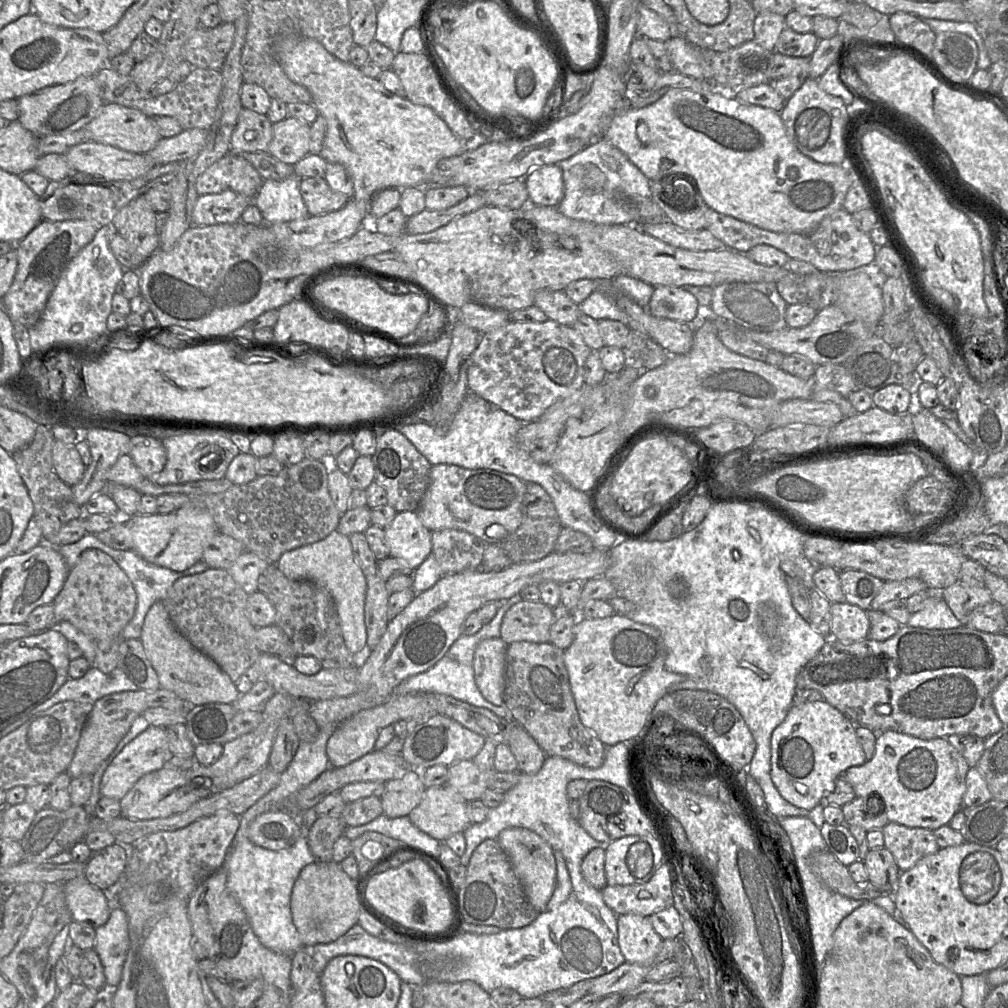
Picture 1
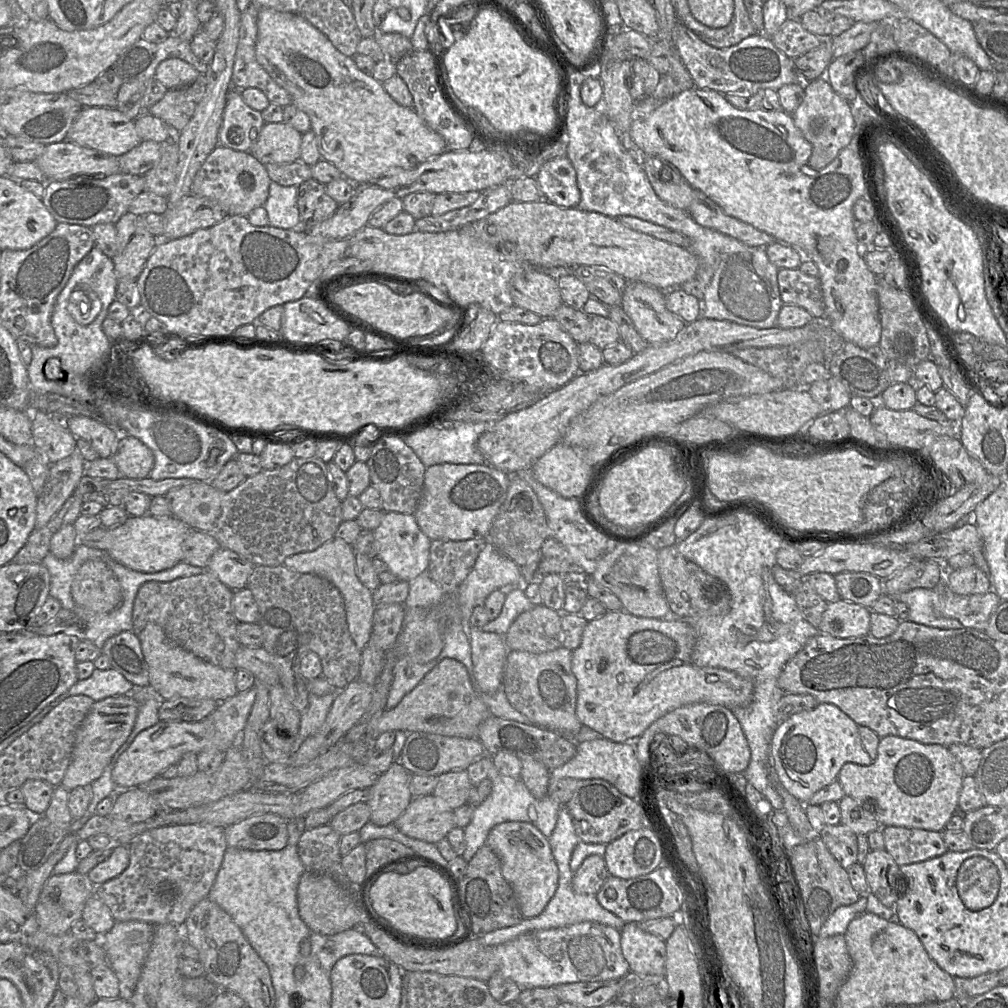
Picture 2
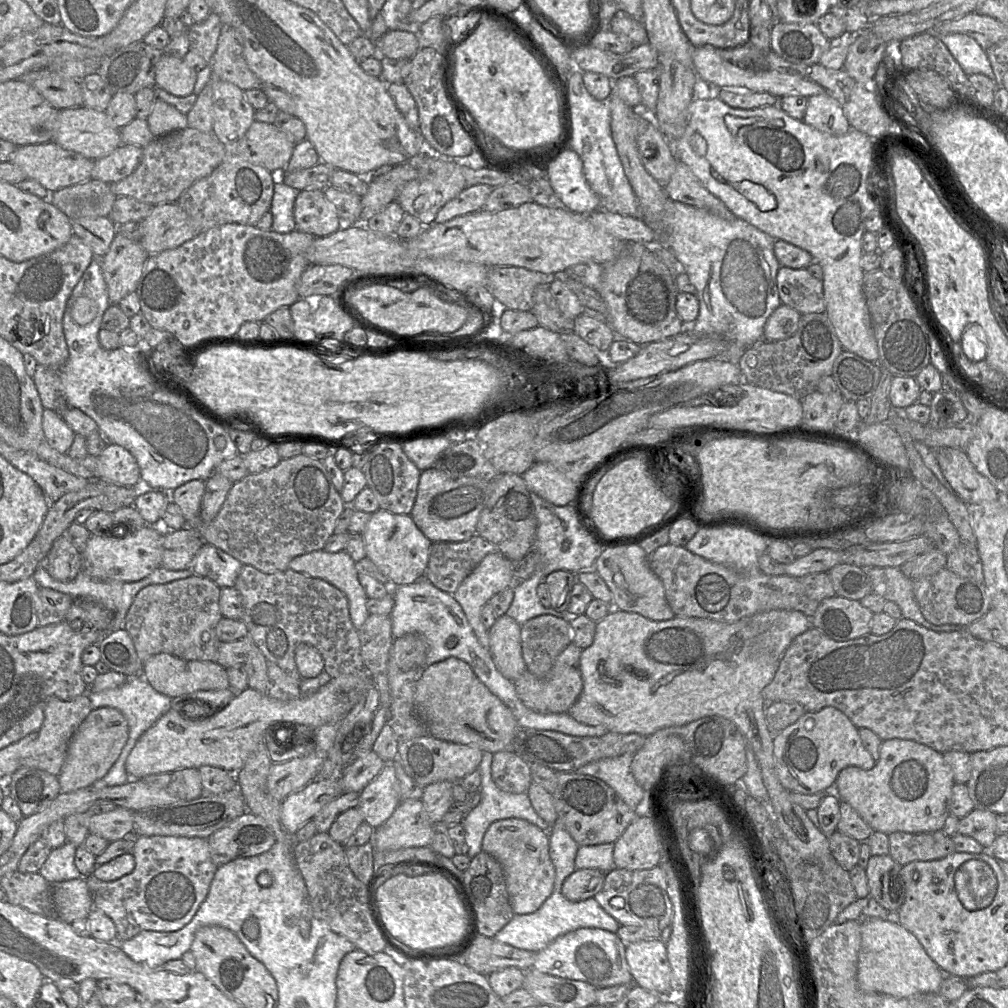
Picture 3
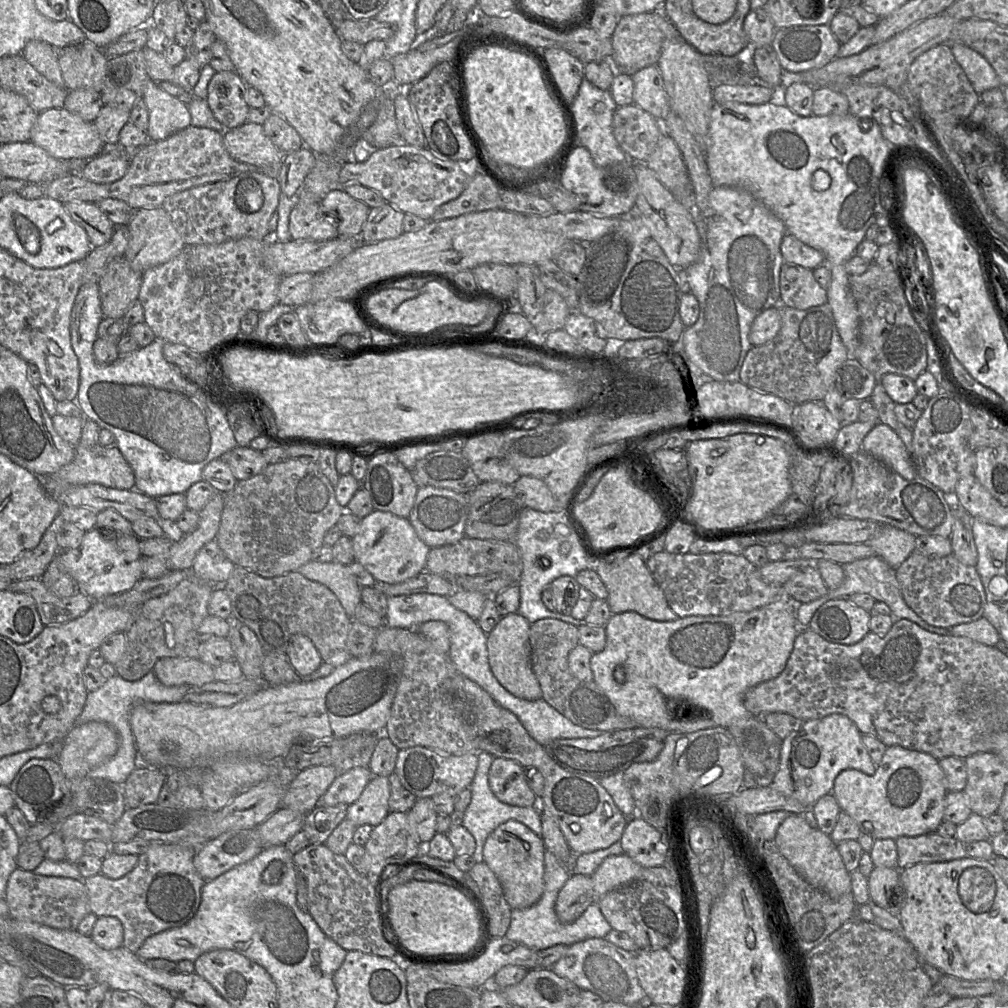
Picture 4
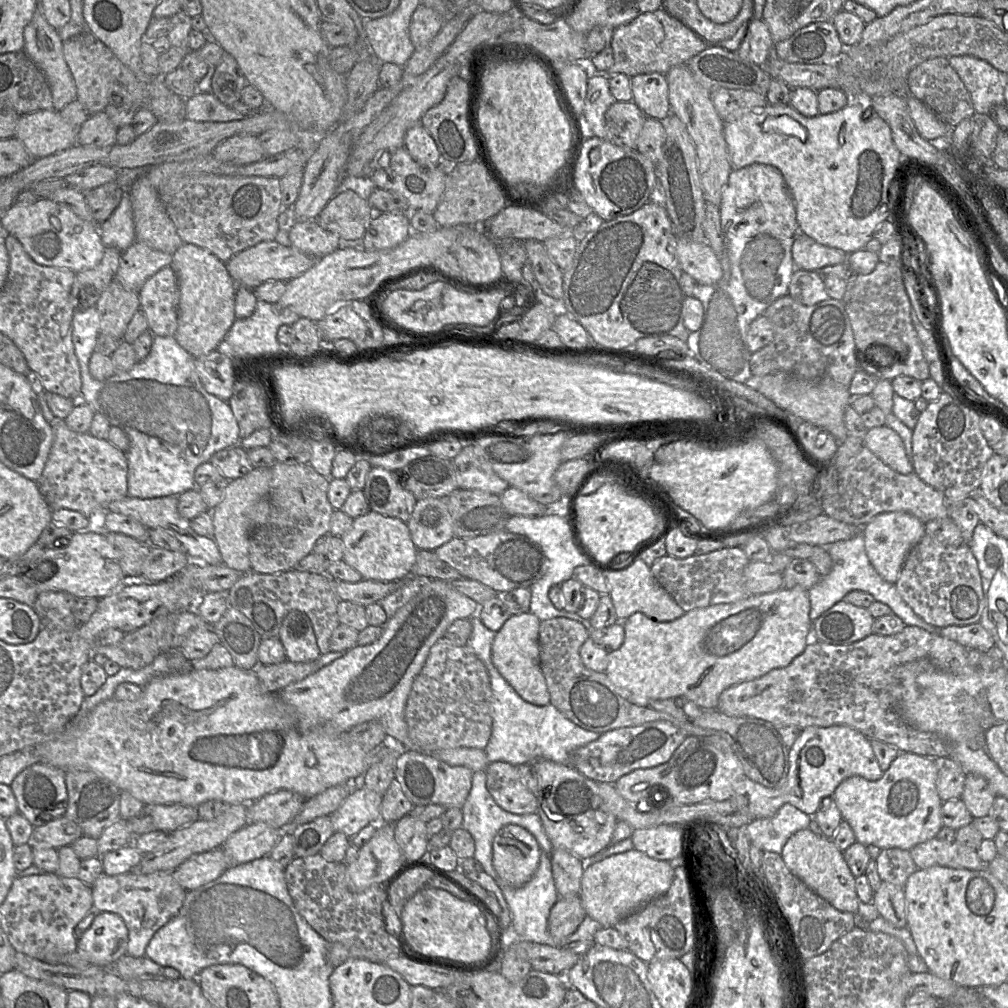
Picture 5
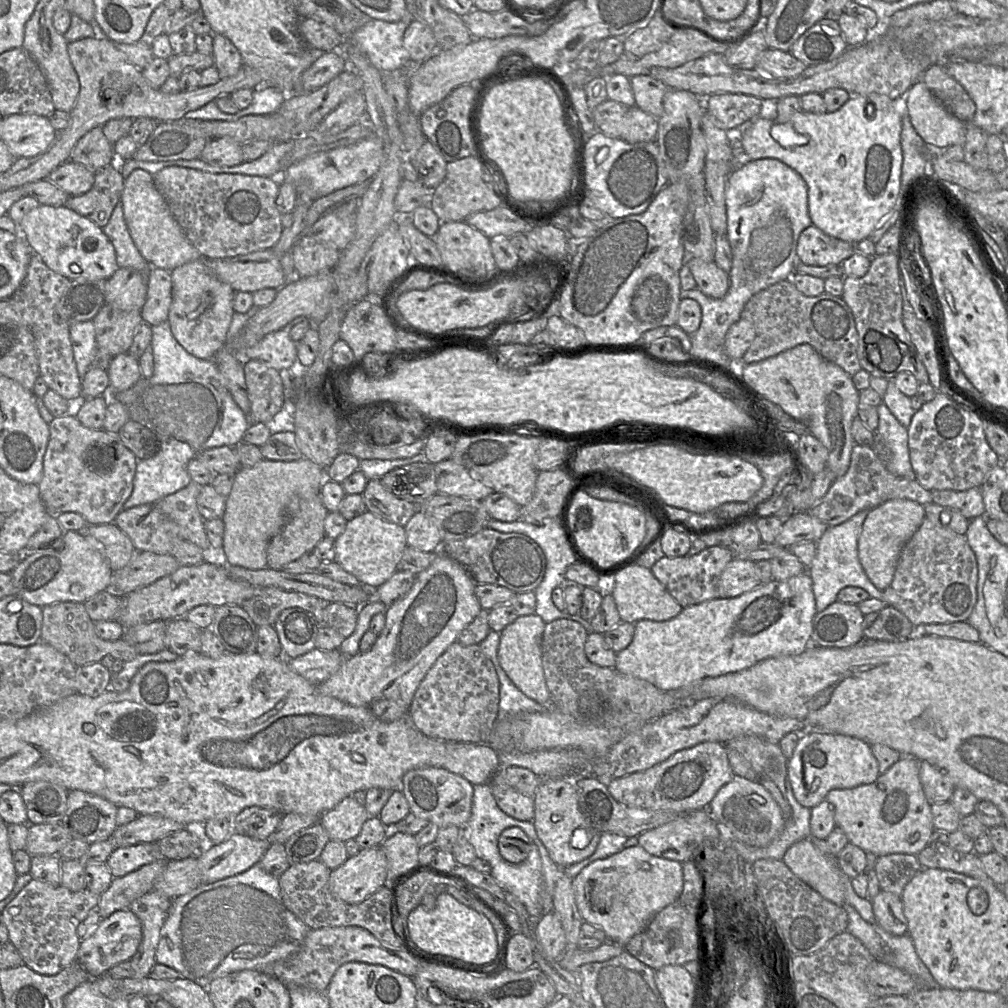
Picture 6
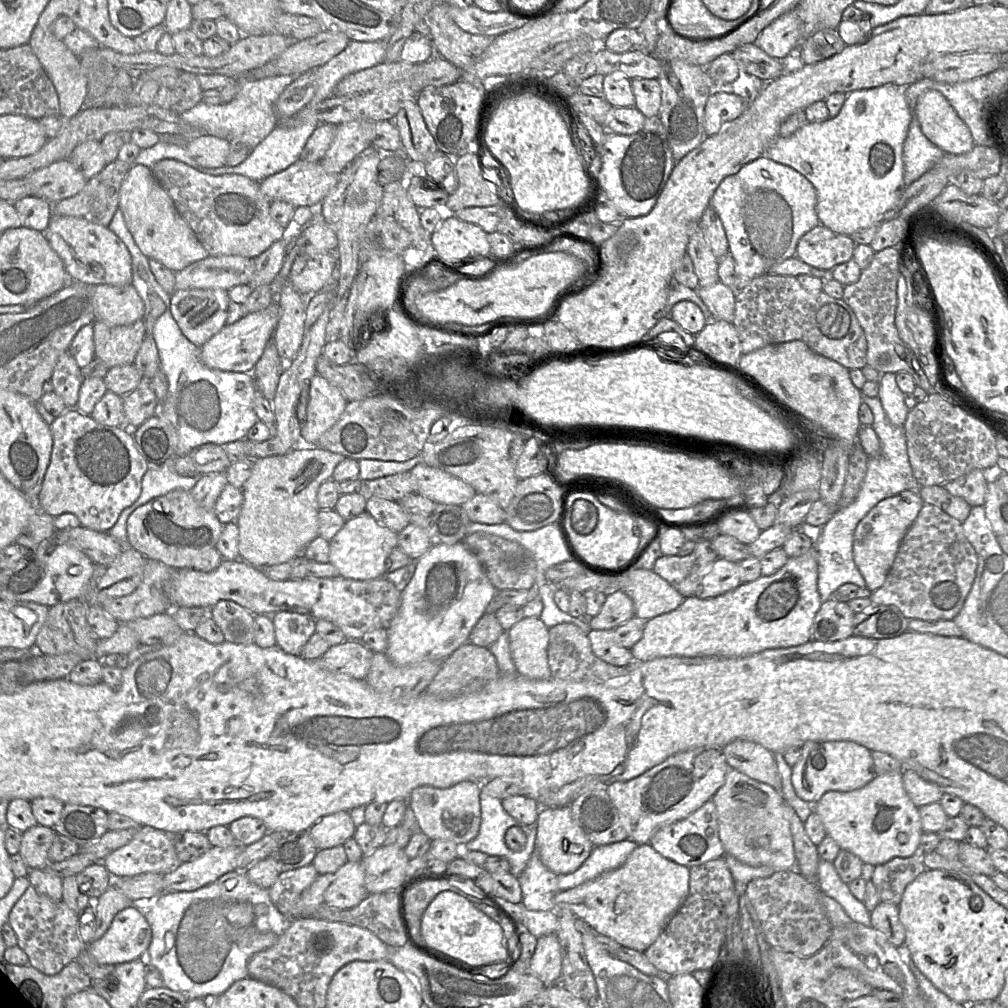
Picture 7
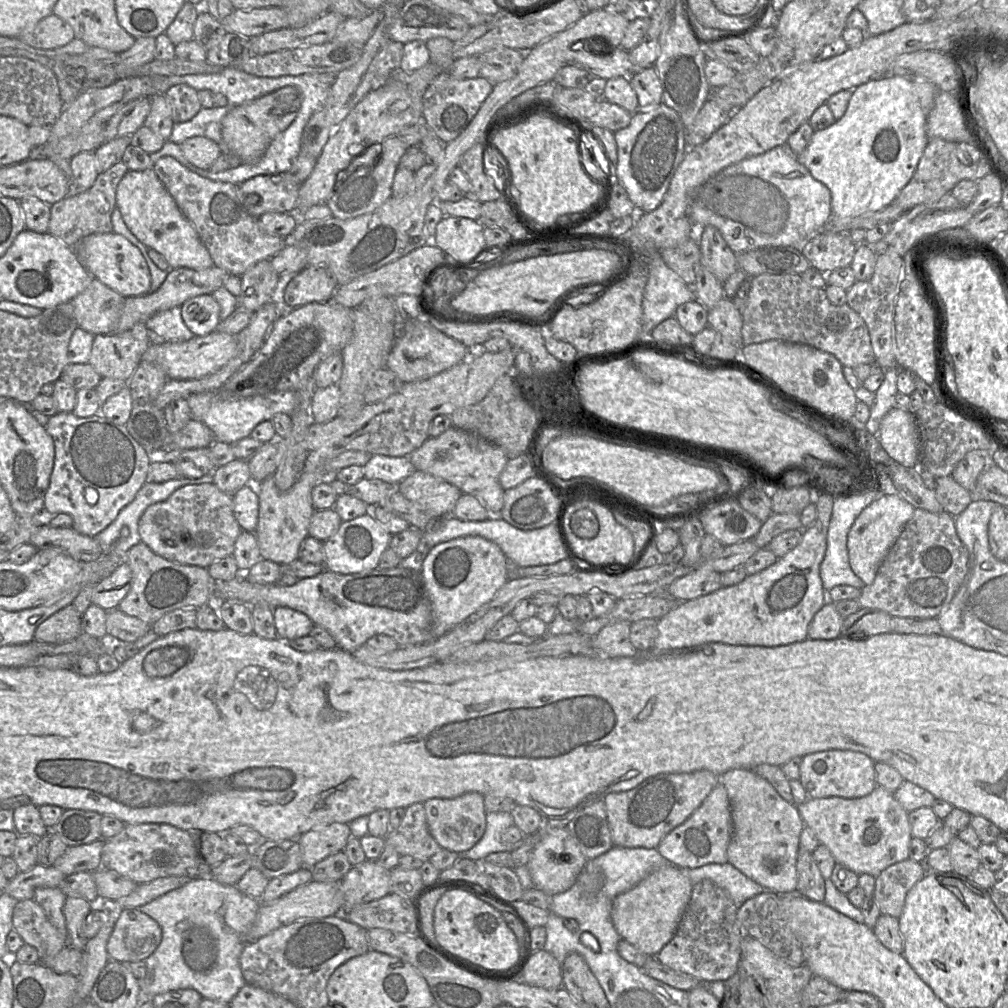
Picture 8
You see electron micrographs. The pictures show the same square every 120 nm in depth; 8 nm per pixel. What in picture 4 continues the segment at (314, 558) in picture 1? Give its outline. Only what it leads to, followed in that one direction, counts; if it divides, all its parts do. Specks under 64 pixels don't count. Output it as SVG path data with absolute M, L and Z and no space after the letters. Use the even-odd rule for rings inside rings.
M310 560L298 570L309 580L329 588L337 597L346 614L353 619L356 607L361 603L361 588L345 565L336 561L318 562Z

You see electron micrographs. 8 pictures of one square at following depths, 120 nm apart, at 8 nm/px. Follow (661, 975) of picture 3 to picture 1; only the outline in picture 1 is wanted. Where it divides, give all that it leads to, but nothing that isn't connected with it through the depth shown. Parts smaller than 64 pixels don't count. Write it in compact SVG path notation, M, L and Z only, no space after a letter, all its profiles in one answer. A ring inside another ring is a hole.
M628 913L617 916L618 945L626 962L654 965L662 938L654 931L649 916Z

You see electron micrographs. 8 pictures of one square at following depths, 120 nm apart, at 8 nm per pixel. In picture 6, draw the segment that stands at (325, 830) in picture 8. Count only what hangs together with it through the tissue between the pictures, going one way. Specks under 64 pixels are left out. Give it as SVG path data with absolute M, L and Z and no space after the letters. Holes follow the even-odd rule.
M350 795L331 810L323 813L319 823L326 829L331 840L345 842L357 837L368 818L369 814L365 806Z

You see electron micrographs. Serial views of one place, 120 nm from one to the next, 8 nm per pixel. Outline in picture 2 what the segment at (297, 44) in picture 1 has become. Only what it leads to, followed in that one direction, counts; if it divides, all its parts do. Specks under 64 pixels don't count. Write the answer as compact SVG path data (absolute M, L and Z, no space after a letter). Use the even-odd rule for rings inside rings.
M262 8L258 12L257 25L257 61L268 72L273 80L290 94L293 104L309 116L311 121L311 130L316 135L316 144L321 155L321 159L332 163L341 171L346 179L350 180L354 184L373 181L385 175L396 174L409 169L413 169L428 159L434 158L447 150L447 146L443 137L429 128L418 116L414 108L408 108L398 104L386 92L381 82L377 81L372 75L362 72L357 67L353 57L346 56L338 51L328 39L328 37L315 26L313 26L304 17L290 12L279 12L270 8Z

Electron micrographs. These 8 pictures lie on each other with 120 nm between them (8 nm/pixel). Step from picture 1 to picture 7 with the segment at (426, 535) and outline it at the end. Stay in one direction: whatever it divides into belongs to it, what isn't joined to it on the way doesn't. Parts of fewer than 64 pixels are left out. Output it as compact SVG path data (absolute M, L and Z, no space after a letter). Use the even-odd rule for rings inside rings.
M364 512L346 521L329 544L329 562L338 569L340 576L353 580L371 580L385 577L386 561L398 546L398 533L380 524L369 513Z

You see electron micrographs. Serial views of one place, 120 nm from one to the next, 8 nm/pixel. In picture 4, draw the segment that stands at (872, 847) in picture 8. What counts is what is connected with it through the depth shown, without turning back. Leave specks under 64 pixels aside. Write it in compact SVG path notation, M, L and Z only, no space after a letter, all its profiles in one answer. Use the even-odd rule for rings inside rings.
M901 746L887 747L873 775L843 770L835 779L832 794L842 811L872 839L915 837L935 832L944 821L948 790L939 760L930 754Z

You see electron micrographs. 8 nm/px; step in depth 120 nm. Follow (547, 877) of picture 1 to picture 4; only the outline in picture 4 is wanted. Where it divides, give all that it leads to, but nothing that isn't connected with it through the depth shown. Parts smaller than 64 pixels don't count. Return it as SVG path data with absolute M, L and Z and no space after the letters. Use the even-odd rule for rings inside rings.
M519 821L500 824L487 837L483 860L498 878L503 895L511 909L526 909L534 905L544 891L544 854L542 837Z

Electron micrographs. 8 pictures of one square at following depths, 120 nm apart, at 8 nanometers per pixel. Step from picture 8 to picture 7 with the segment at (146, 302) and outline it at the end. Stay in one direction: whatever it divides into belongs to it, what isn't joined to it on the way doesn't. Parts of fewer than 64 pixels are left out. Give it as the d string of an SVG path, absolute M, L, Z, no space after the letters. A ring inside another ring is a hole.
M209 255L175 273L175 290L221 288L229 291L232 287L249 284L255 269L255 259L238 255Z

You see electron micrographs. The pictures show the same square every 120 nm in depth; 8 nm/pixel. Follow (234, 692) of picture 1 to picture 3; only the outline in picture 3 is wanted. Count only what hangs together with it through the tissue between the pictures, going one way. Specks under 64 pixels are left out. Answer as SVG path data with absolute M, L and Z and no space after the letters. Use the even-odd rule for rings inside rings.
M167 653L151 656L143 663L143 677L159 693L171 698L197 691L230 687L227 670L216 662L185 660Z

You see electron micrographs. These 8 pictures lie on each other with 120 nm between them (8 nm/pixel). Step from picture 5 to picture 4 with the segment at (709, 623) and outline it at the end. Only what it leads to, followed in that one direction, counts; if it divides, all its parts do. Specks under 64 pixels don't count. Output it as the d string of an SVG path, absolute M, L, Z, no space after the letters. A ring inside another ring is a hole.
M790 598L790 600L778 601L748 612L736 612L730 615L720 616L688 616L666 622L654 621L636 612L612 614L604 626L606 632L605 648L601 652L594 653L590 660L593 681L607 696L617 712L622 716L634 720L639 727L659 728L668 733L692 733L714 727L728 728L738 719L754 716L744 706L744 696L746 692L752 687L776 678L785 669L793 650L795 639L801 629L796 618L796 605L797 604ZM676 705L680 705L686 712L680 709L675 710ZM696 708L699 708L703 713L698 713ZM678 714L685 717L688 716L688 720L676 720L674 716Z

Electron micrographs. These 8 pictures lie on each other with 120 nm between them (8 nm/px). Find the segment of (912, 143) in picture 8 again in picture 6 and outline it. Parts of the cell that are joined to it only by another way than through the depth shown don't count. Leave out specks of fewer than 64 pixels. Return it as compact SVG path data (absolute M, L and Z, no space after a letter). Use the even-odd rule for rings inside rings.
M870 93L849 98L838 110L822 114L805 111L777 115L775 119L757 117L732 133L740 141L747 160L773 158L795 170L807 184L808 212L812 225L825 234L856 244L889 216L900 191L902 150L901 116L886 95Z

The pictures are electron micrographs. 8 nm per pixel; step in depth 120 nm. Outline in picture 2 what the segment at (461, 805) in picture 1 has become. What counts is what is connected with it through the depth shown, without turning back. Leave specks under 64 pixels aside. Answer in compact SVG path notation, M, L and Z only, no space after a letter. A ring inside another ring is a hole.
M433 794L414 797L394 824L406 836L436 844L456 827L454 810Z

